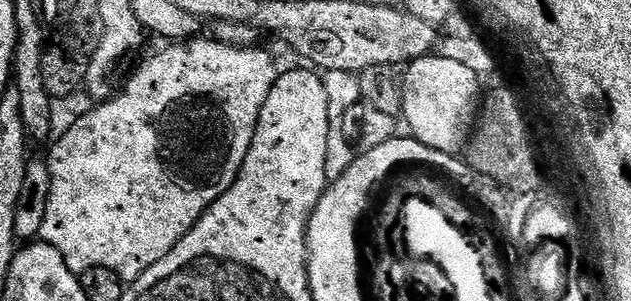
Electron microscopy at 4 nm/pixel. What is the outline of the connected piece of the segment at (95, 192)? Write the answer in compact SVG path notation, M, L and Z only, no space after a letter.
M190 39L185 43L174 43L163 53L158 53L143 69L138 69L130 77L130 82L126 85L126 90L117 97L111 96L109 99L95 104L91 113L86 113L48 152L50 162L50 174L52 175L52 191L48 195L48 215L44 215L44 227L42 228L41 240L45 244L56 247L60 255L64 255L64 263L76 274L83 274L90 268L106 267L119 277L124 283L129 283L137 279L148 267L160 263L197 221L204 216L206 209L236 179L248 151L252 147L254 132L260 119L260 111L264 107L264 99L274 86L274 80L279 77L279 70L274 70L274 61L259 47L239 47L237 45L225 45L223 41L209 39Z

